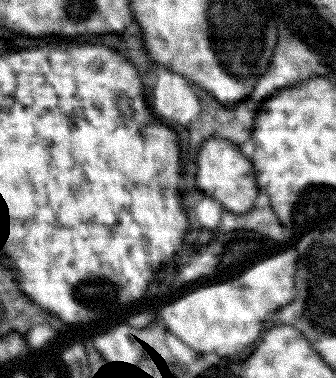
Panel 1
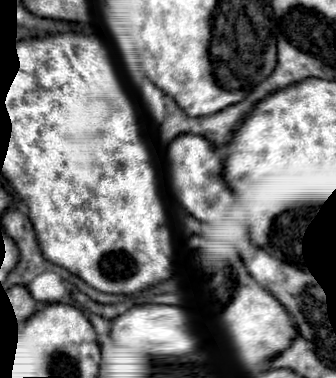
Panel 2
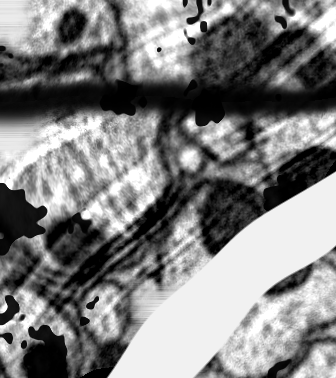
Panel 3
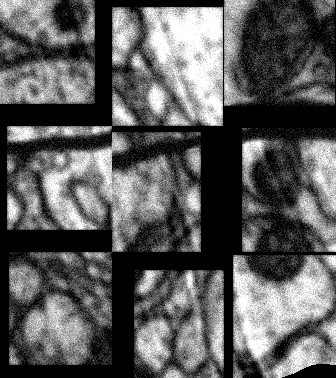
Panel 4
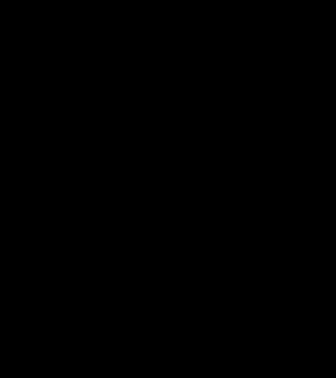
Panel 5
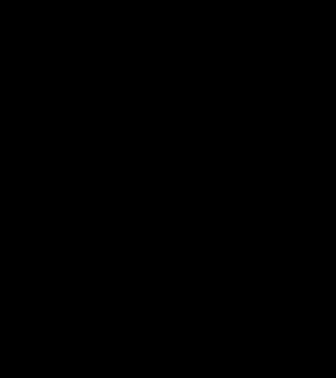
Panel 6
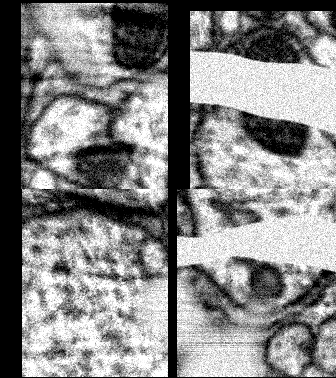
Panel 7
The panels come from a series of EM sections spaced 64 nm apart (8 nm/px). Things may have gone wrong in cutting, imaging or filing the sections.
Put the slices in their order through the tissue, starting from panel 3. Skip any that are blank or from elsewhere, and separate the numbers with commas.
3, 1, 2, 7, 4

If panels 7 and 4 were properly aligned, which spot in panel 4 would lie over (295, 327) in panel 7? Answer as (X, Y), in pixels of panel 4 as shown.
(158, 322)

